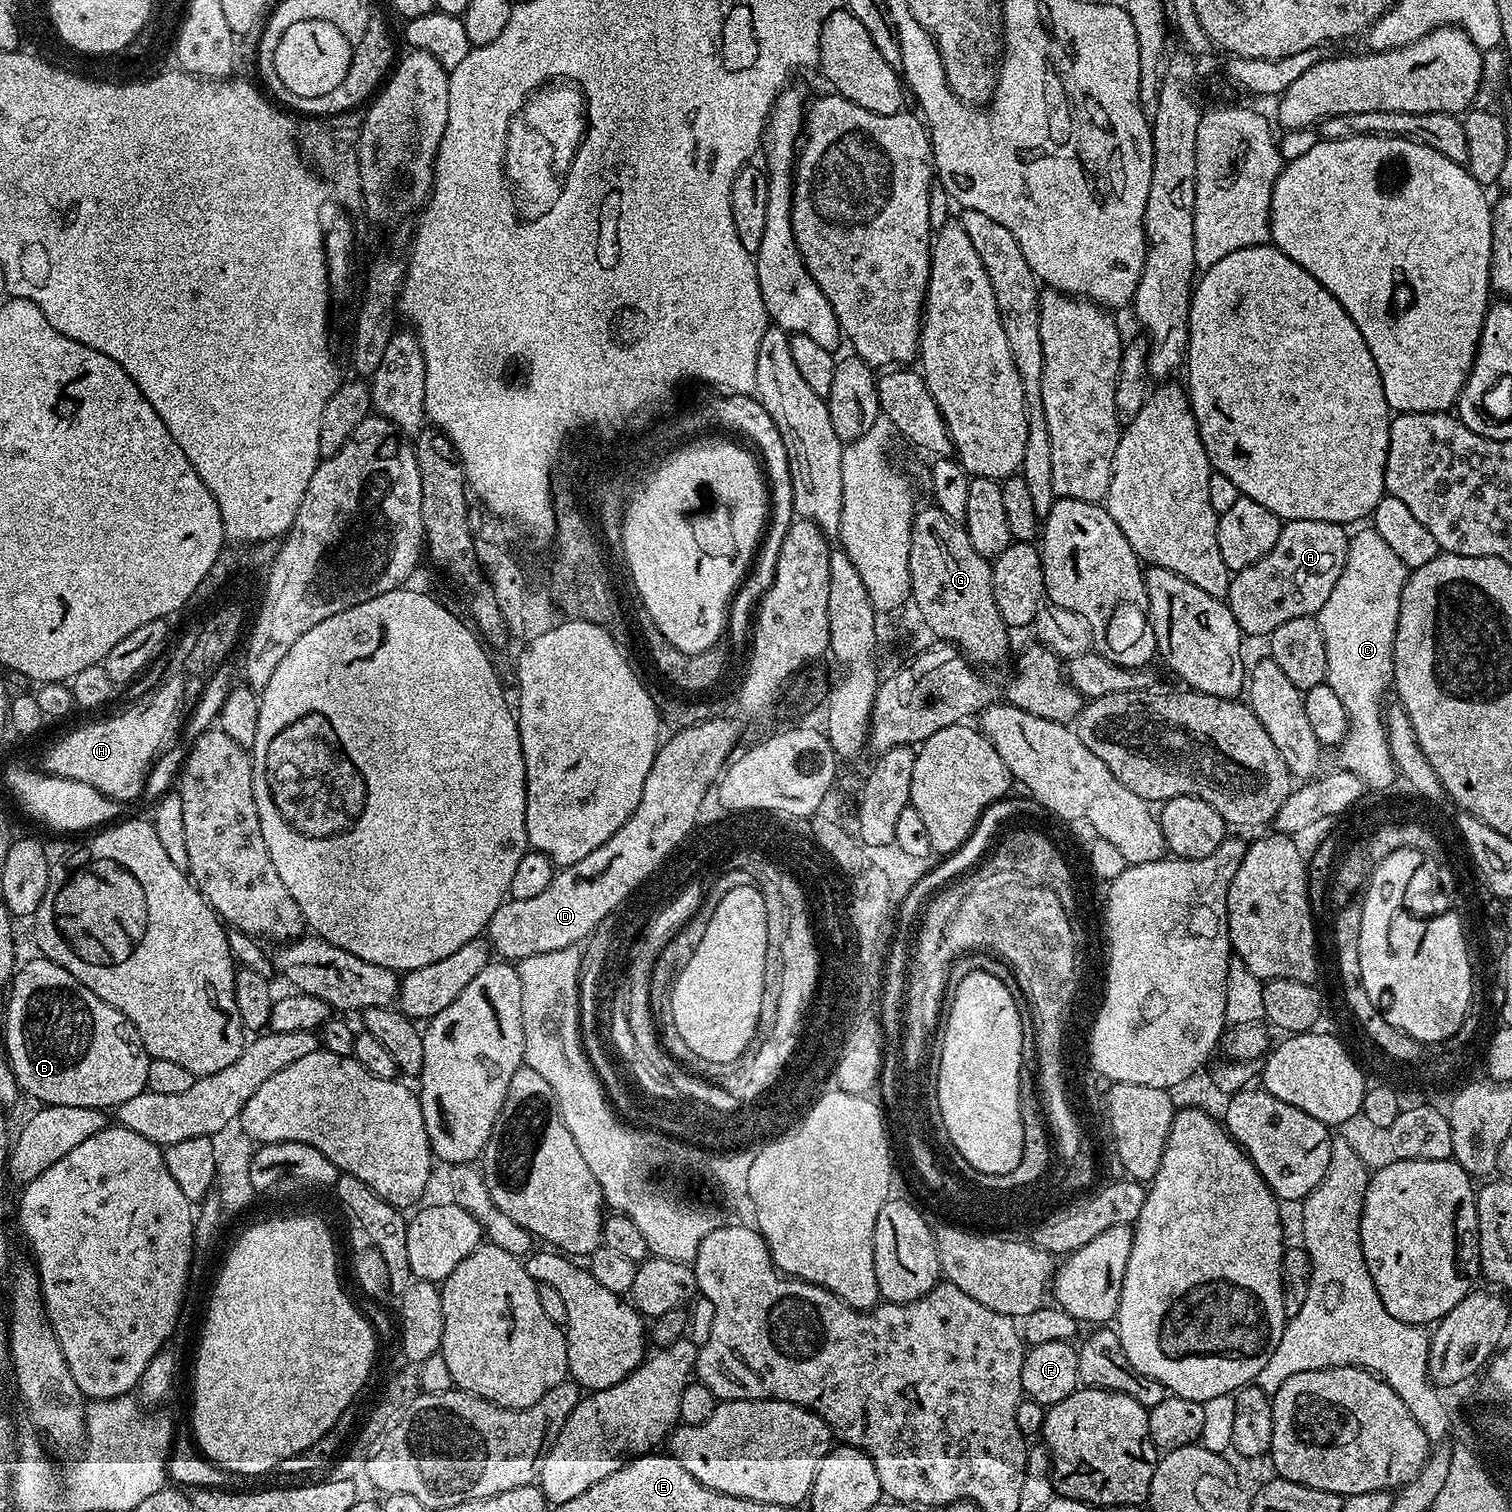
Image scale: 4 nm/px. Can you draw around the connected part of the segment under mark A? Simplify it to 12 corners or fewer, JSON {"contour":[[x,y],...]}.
{"contour":[[1290,520],[1228,581],[1245,637],[1326,606],[1343,524]]}

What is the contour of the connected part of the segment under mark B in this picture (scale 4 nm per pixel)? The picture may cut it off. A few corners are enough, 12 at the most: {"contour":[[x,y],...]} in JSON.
{"contour":[[52,960],[10,981],[3,1051],[44,1106],[148,1086],[132,1023]]}

